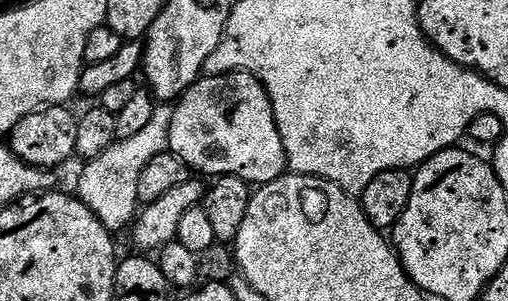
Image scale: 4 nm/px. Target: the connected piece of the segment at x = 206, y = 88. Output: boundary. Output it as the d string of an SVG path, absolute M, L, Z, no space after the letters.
M248 72L204 76L191 84L175 101L168 151L182 158L193 173L211 178L241 176L249 186L274 182L288 168L272 99L263 84Z

